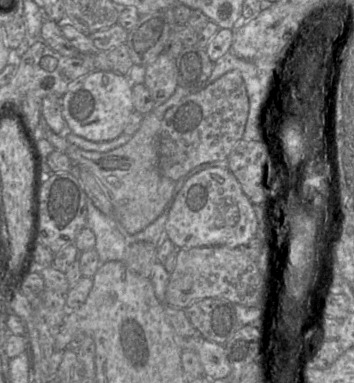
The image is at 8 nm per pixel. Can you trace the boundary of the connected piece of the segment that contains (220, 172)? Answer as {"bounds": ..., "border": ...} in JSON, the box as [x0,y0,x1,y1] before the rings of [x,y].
{"bounds":[165,168,257,249],"border":[[[209,168],[189,177],[169,206],[165,236],[179,249],[247,244],[257,233],[253,204],[227,169]]]}

